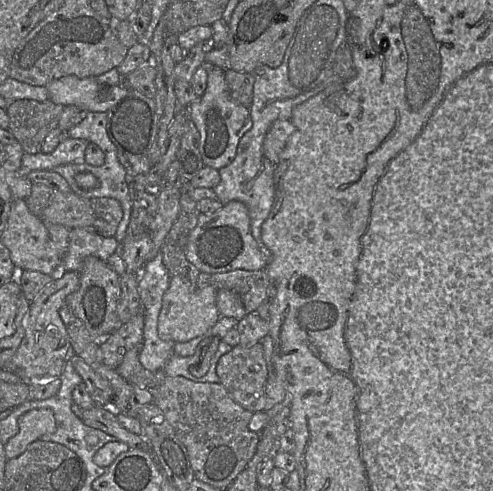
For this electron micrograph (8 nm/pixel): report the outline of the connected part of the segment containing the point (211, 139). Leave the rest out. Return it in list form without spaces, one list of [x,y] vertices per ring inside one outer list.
[[[212,67],[204,94],[188,107],[188,117],[200,134],[199,151],[205,166],[217,170],[230,164],[236,156],[242,136],[252,127],[250,109],[232,99],[225,79],[225,70]]]

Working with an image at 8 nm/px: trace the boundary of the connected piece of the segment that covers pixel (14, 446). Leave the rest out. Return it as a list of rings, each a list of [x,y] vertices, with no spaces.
[[[33,409],[18,420],[18,433],[4,444],[6,458],[13,459],[25,452],[27,447],[45,434],[56,431],[54,414],[50,409]]]

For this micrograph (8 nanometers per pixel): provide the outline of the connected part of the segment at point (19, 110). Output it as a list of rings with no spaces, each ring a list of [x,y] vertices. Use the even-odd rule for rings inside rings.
[[[23,99],[10,103],[6,109],[9,116],[8,130],[24,153],[42,152],[45,138],[58,127],[64,107],[50,99],[43,102]]]

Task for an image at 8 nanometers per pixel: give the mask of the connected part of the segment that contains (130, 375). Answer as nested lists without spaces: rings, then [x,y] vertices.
[[[142,342],[127,351],[116,370],[130,384],[141,388],[150,388],[160,383],[166,376],[163,373],[153,373],[142,366],[139,360],[141,350]]]

